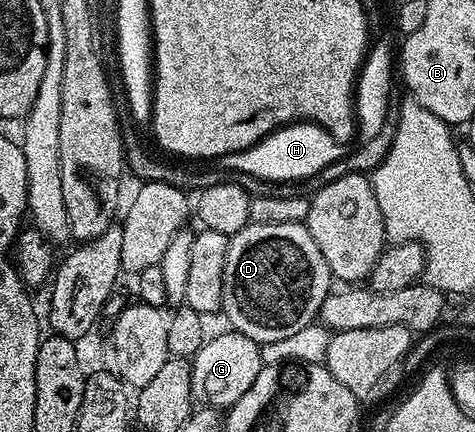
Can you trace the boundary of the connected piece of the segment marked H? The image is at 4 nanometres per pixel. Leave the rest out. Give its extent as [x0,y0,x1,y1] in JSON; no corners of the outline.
[217,123,331,182]

